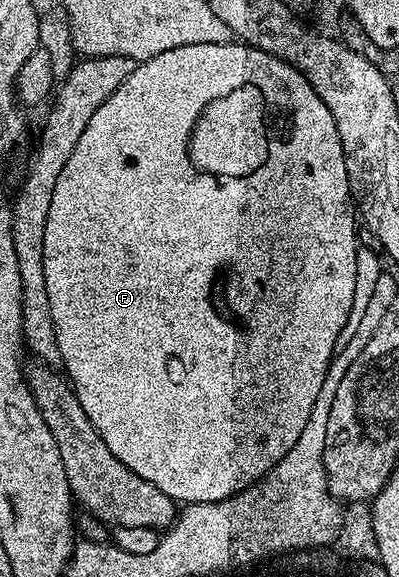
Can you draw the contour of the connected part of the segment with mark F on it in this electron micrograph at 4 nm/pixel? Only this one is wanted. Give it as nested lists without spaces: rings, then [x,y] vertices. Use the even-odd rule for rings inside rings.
[[[239,41],[214,45],[178,45],[178,49],[170,49],[139,62],[127,81],[94,111],[89,124],[82,131],[82,137],[78,137],[78,145],[74,145],[74,153],[70,153],[66,165],[62,165],[62,176],[66,177],[66,187],[68,183],[68,196],[58,193],[50,201],[52,208],[50,213],[46,213],[44,238],[45,256],[51,262],[53,259],[56,264],[53,267],[52,264],[45,266],[44,272],[60,363],[63,374],[72,384],[72,392],[78,397],[82,409],[86,409],[90,425],[94,425],[102,441],[106,441],[106,449],[110,449],[110,453],[114,453],[114,457],[118,457],[118,461],[122,461],[126,469],[138,473],[138,477],[150,481],[150,485],[158,485],[158,489],[162,489],[166,497],[172,498],[172,491],[192,491],[192,495],[200,491],[200,495],[216,495],[216,501],[230,497],[228,491],[232,493],[232,471],[236,471],[240,463],[247,463],[244,471],[250,471],[256,461],[258,449],[254,433],[264,431],[264,423],[256,411],[268,411],[271,407],[274,415],[280,413],[280,421],[284,423],[300,409],[314,409],[314,401],[318,401],[318,389],[322,389],[326,369],[353,318],[352,306],[356,303],[358,215],[354,210],[352,190],[348,184],[346,157],[342,153],[338,125],[334,125],[330,109],[326,109],[322,97],[314,93],[306,76],[277,55]],[[200,97],[220,97],[220,101],[216,101],[206,111],[204,129],[200,129]],[[104,231],[108,231],[108,243],[112,243],[112,251],[108,251],[108,255],[112,255],[112,271],[120,271],[120,263],[124,263],[124,251],[120,251],[120,247],[132,247],[132,251],[148,251],[148,247],[152,247],[152,239],[160,243],[160,261],[156,271],[145,275],[104,275],[104,267],[100,267],[100,251],[92,251],[92,247],[104,247]],[[226,316],[236,316],[237,319],[246,321],[246,326],[238,327],[235,323],[226,323]],[[270,331],[276,331],[276,338],[268,335]],[[270,371],[286,377],[284,383],[272,381],[272,387],[276,387],[276,384],[280,384],[280,387],[284,385],[284,391],[288,391],[290,395],[282,401],[267,399],[269,405],[266,405],[265,402],[260,403],[262,399],[260,395],[256,395],[256,391],[264,391],[264,379],[268,379]],[[96,375],[119,375],[125,382],[114,387],[96,387]],[[128,381],[132,381],[132,391],[164,391],[157,382],[162,382],[164,387],[168,387],[168,391],[172,391],[172,387],[180,387],[180,381],[192,383],[192,387],[180,387],[180,391],[184,391],[184,395],[180,395],[180,411],[148,411],[148,415],[128,415]],[[236,427],[244,427],[244,431],[252,433],[244,435],[244,447],[236,447],[236,435],[232,435]],[[200,475],[208,475],[208,479],[200,483]]]

